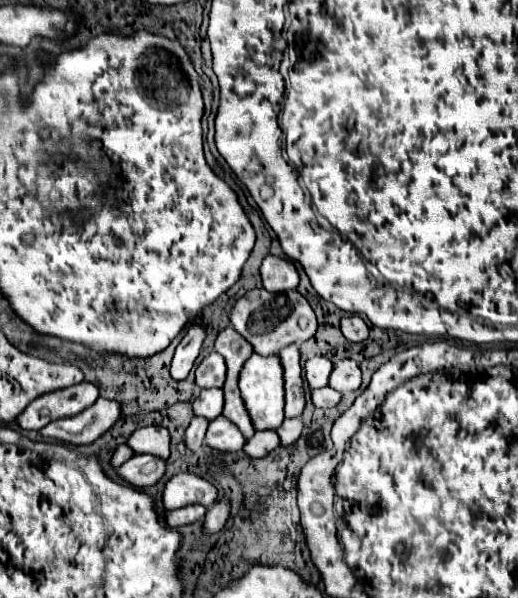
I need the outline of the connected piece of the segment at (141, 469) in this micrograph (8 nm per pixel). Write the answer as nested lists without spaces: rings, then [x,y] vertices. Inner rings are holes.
[[[135,455],[117,469],[117,475],[137,489],[155,485],[163,477],[163,473],[165,461],[159,461],[157,457],[151,455]]]

